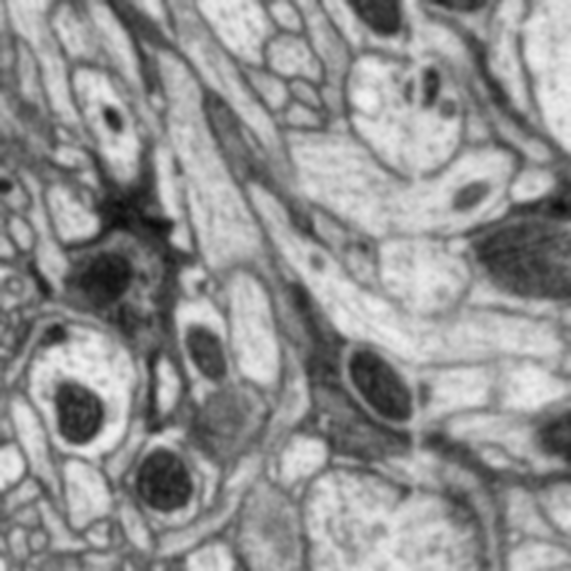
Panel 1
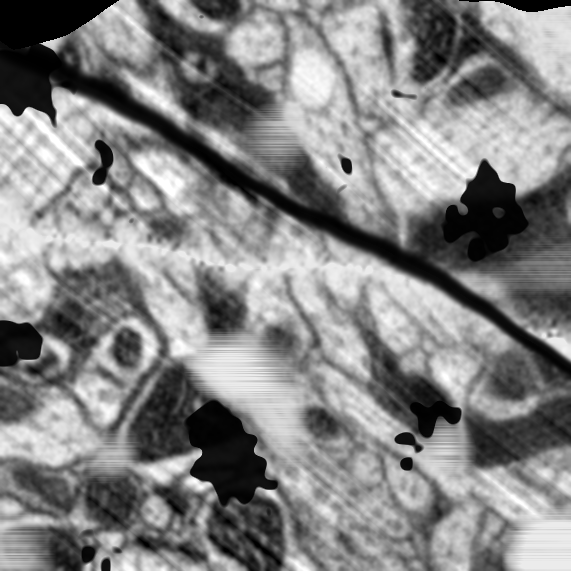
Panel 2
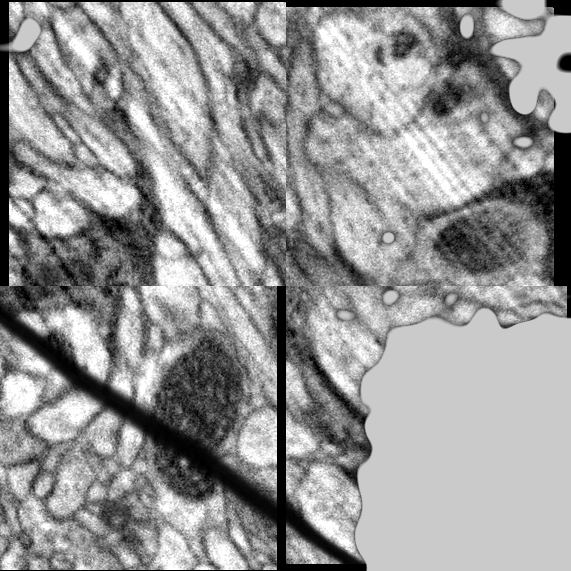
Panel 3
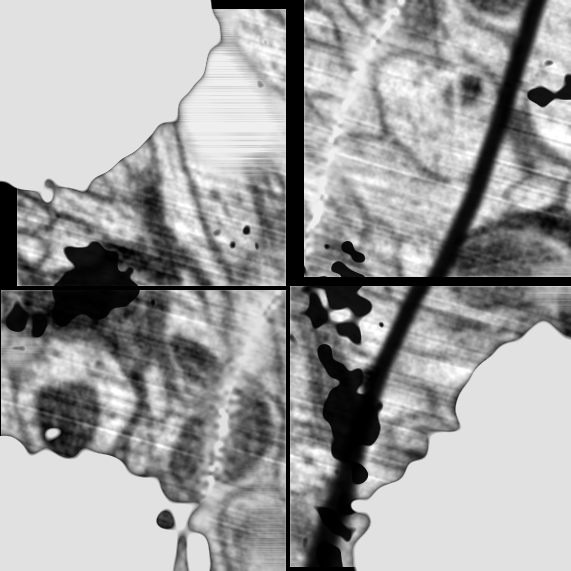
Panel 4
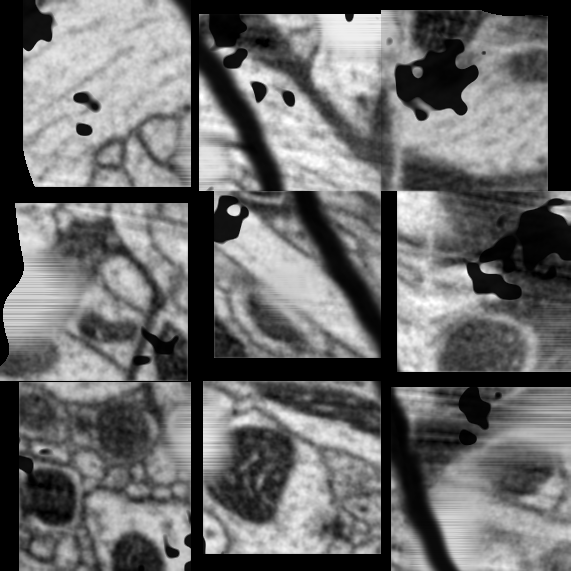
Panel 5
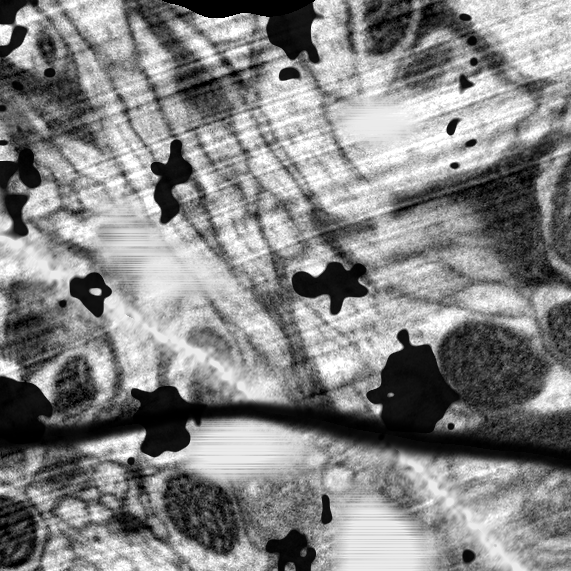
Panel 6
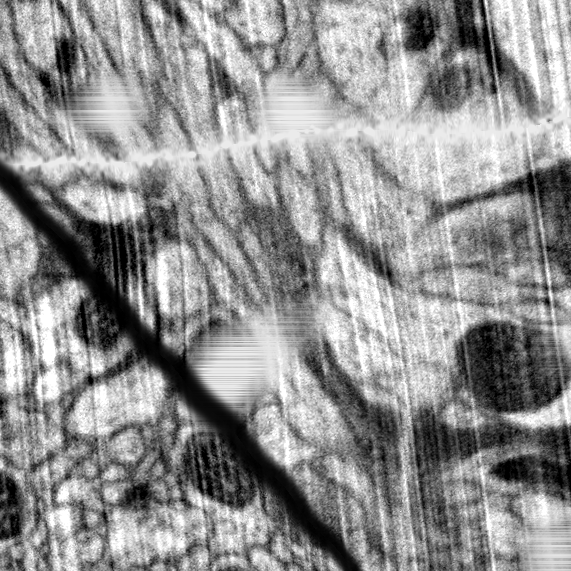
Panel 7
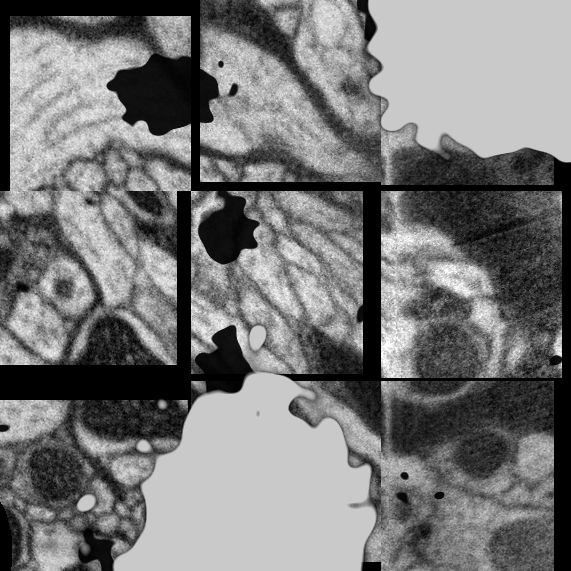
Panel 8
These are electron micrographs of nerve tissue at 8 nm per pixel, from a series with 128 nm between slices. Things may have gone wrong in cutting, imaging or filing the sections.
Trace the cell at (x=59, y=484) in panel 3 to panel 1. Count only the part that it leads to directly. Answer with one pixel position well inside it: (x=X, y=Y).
(x=88, y=494)

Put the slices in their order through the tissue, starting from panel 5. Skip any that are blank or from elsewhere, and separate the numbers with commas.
5, 8, 2, 6, 7, 3, 4, 1

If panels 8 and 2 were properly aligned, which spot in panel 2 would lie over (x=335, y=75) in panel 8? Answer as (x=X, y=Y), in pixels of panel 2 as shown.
(x=321, y=123)

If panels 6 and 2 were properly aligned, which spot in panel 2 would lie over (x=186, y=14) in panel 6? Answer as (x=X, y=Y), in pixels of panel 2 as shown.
(x=222, y=46)

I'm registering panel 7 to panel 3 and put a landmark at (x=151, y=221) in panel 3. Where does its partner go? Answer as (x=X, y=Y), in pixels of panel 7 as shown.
(x=146, y=221)

